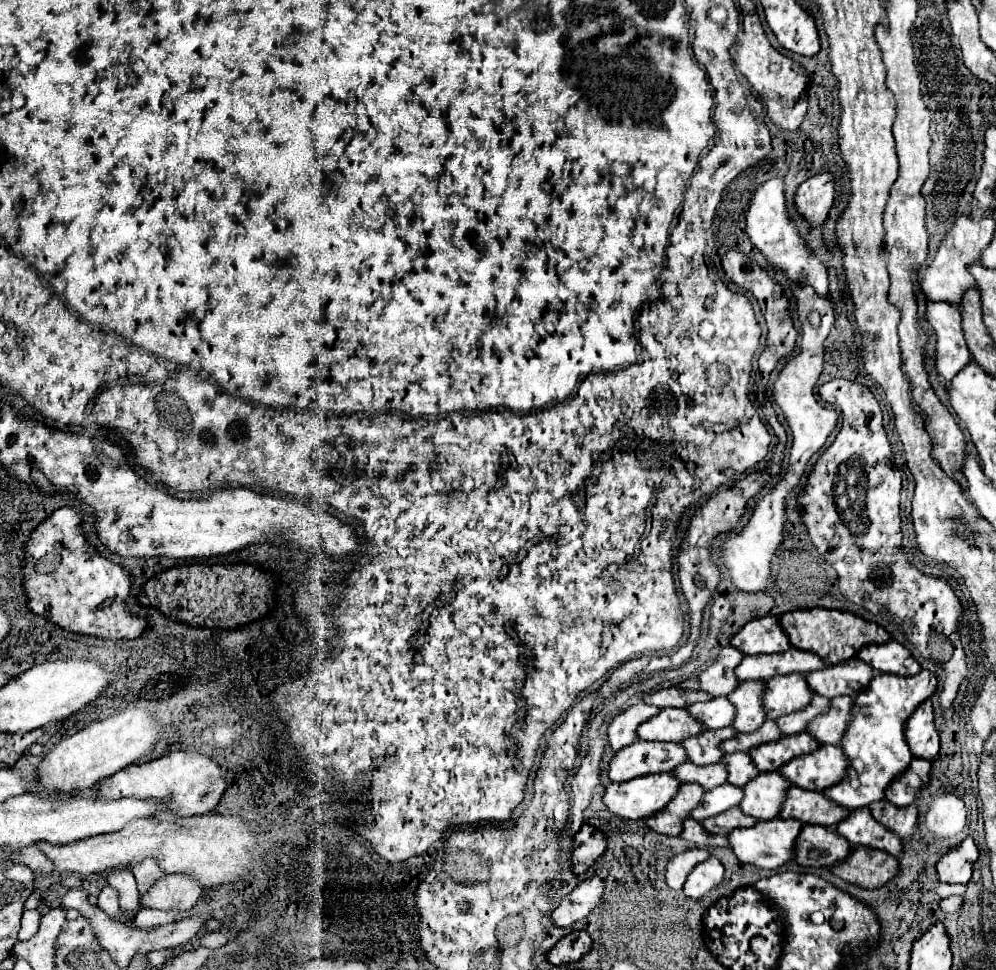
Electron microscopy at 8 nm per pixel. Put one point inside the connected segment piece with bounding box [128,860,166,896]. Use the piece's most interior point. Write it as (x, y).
(146, 873)

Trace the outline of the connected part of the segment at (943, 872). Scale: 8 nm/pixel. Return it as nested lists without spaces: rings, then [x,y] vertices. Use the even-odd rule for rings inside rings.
[[[968,836],[962,844],[958,844],[956,848],[952,848],[950,852],[946,852],[940,858],[940,862],[936,864],[938,880],[968,884],[968,880],[972,878],[972,866],[978,860],[978,856],[980,856],[980,852],[978,852],[974,840]]]

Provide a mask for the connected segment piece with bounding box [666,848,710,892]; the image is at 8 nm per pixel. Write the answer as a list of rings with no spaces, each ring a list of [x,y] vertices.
[[[692,848],[678,856],[674,856],[666,866],[666,882],[672,890],[682,892],[680,886],[684,886],[684,878],[692,872],[692,866],[704,862],[704,858],[710,858],[710,852],[704,848]]]

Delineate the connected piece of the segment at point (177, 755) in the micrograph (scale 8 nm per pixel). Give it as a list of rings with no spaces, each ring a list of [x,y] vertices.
[[[172,752],[158,760],[146,764],[130,764],[124,770],[116,772],[112,778],[106,778],[98,784],[102,800],[116,798],[168,798],[178,816],[194,816],[212,812],[222,794],[226,792],[226,778],[220,766],[206,754],[198,752]]]

